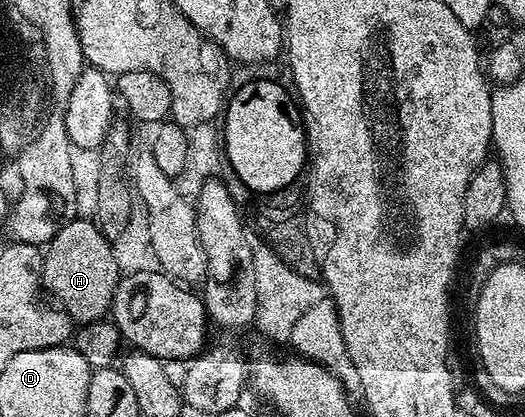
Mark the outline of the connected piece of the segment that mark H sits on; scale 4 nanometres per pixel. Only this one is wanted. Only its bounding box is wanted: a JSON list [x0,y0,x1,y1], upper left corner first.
[40,218,121,324]

